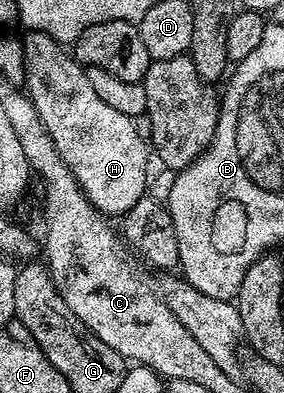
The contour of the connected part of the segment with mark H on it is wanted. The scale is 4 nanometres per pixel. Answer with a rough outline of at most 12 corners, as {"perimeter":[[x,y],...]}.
{"perimeter":[[23,39],[24,86],[107,216],[147,191],[147,141],[59,41]]}

